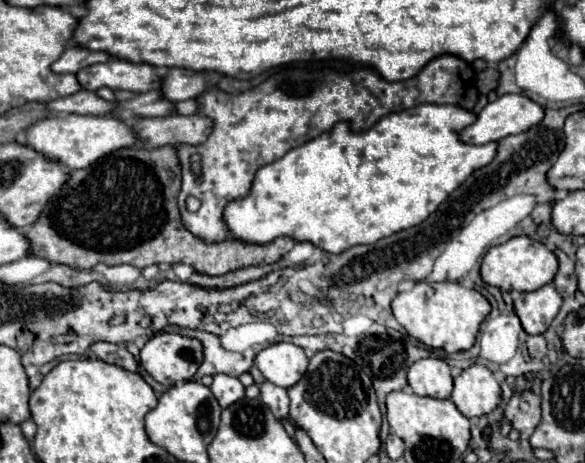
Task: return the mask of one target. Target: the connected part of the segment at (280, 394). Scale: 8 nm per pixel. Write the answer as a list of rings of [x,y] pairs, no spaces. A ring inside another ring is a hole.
[[[264,382],[260,384],[260,392],[262,392],[262,402],[272,410],[272,414],[276,416],[276,420],[284,420],[288,418],[288,394],[284,388],[280,386],[274,386],[270,382]]]

